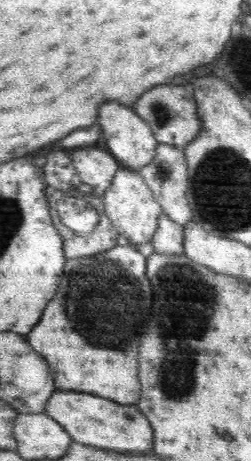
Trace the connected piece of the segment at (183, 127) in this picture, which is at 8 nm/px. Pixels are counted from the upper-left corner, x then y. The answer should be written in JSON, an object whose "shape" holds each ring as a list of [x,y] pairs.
{"shape":[[[155,86],[141,94],[132,108],[151,127],[158,142],[183,149],[199,134],[199,113],[195,110],[195,101],[191,100],[189,90],[183,86]]]}

